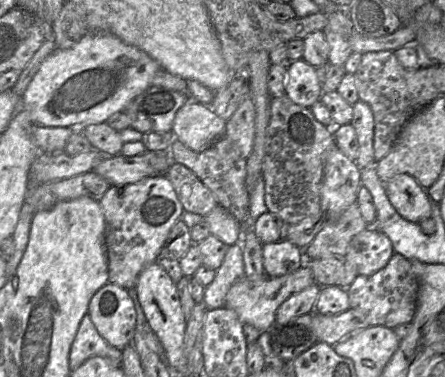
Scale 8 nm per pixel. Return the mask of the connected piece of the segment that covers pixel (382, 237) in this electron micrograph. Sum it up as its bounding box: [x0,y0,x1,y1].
[343,228,394,275]

